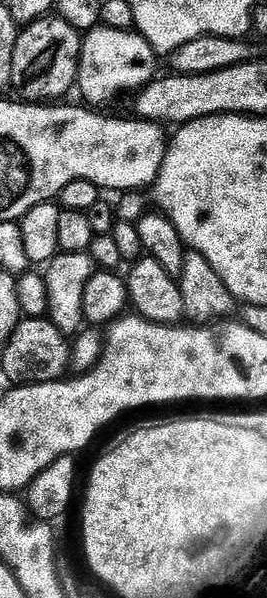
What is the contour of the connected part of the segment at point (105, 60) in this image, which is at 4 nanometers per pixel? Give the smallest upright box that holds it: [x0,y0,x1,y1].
[78,27,158,107]

